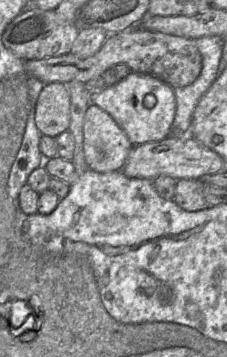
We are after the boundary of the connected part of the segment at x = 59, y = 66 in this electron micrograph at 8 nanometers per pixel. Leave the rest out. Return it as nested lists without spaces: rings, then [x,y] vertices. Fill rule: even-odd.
[[[131,26],[117,34],[108,34],[101,49],[88,58],[82,59],[68,53],[41,60],[25,60],[26,71],[45,84],[70,81],[86,83],[92,78],[103,77],[105,71],[119,64],[127,65],[133,72],[154,76],[172,88],[177,88],[195,81],[202,69],[202,57],[195,45],[195,39]]]

